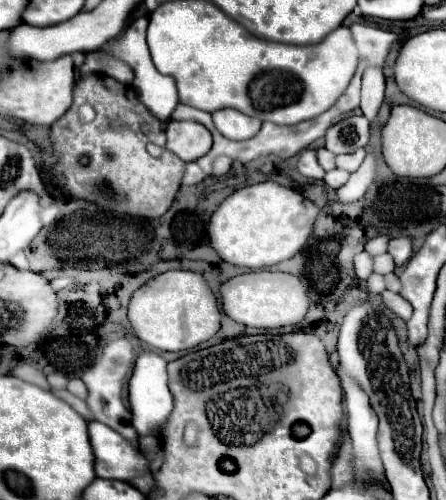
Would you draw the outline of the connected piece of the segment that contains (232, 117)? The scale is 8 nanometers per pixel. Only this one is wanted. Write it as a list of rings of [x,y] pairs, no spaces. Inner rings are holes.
[[[235,109],[215,111],[213,123],[227,139],[233,139],[233,141],[251,139],[261,127],[259,119],[251,119],[249,115],[243,115],[241,111],[235,111]]]

